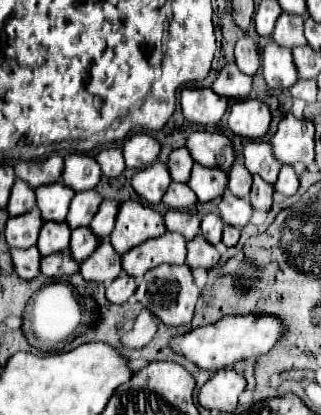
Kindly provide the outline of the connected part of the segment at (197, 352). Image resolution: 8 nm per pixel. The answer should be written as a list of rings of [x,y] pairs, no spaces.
[[[249,313],[249,315],[227,315],[219,319],[217,323],[203,325],[197,329],[191,329],[189,333],[171,339],[171,349],[175,353],[185,355],[189,361],[199,365],[201,369],[207,371],[217,371],[223,367],[231,367],[241,359],[249,357],[261,357],[269,353],[285,335],[287,335],[287,325],[269,315],[269,313]]]

